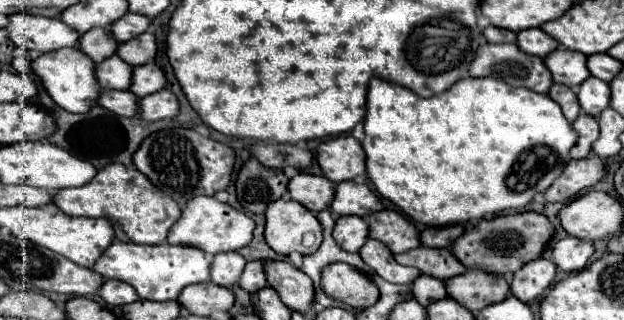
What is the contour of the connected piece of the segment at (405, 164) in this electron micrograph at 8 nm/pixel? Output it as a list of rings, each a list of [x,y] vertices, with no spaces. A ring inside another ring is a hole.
[[[464,77],[458,83],[454,83],[454,87],[450,87],[450,91],[444,91],[436,97],[430,99],[422,99],[418,97],[414,91],[384,81],[384,79],[372,79],[370,87],[368,87],[368,101],[366,101],[366,119],[364,119],[364,129],[366,129],[366,137],[362,141],[362,147],[366,151],[366,171],[370,181],[374,183],[376,191],[394,201],[410,219],[430,225],[430,227],[442,227],[442,225],[454,225],[454,223],[464,223],[470,219],[482,219],[484,215],[494,215],[498,211],[506,211],[506,209],[518,209],[524,207],[526,203],[532,201],[532,197],[538,191],[546,191],[564,171],[566,163],[572,159],[570,157],[570,149],[576,145],[578,141],[578,133],[574,131],[574,127],[566,121],[560,105],[556,101],[552,101],[548,95],[530,91],[526,87],[510,87],[506,83],[502,83],[502,79],[490,79],[490,77],[482,77],[482,79],[474,79],[474,77]]]

